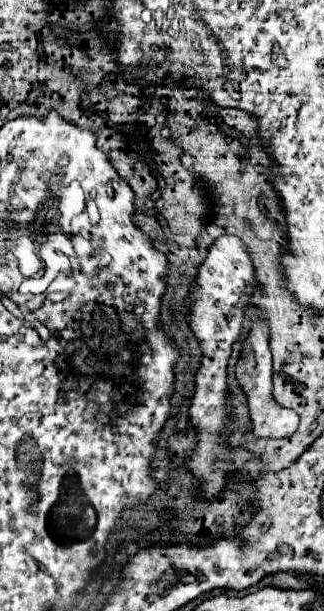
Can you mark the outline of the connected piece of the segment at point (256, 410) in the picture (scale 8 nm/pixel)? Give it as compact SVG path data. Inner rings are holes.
M262 317L252 319L252 327L248 333L248 339L242 343L242 353L236 363L236 381L242 387L246 399L248 399L248 409L250 409L250 421L252 421L252 437L264 439L264 437L290 437L300 423L300 417L296 411L286 409L276 403L272 395L272 355L268 347L270 331L268 323L264 323Z

